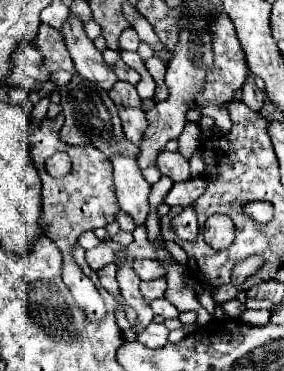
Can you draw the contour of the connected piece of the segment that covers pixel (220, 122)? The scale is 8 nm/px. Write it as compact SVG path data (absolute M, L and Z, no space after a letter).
M193 104L191 109L199 110L203 116L209 116L213 118L215 127L219 128L219 131L222 133L227 133L232 126L228 110L224 105L211 105L201 107Z

